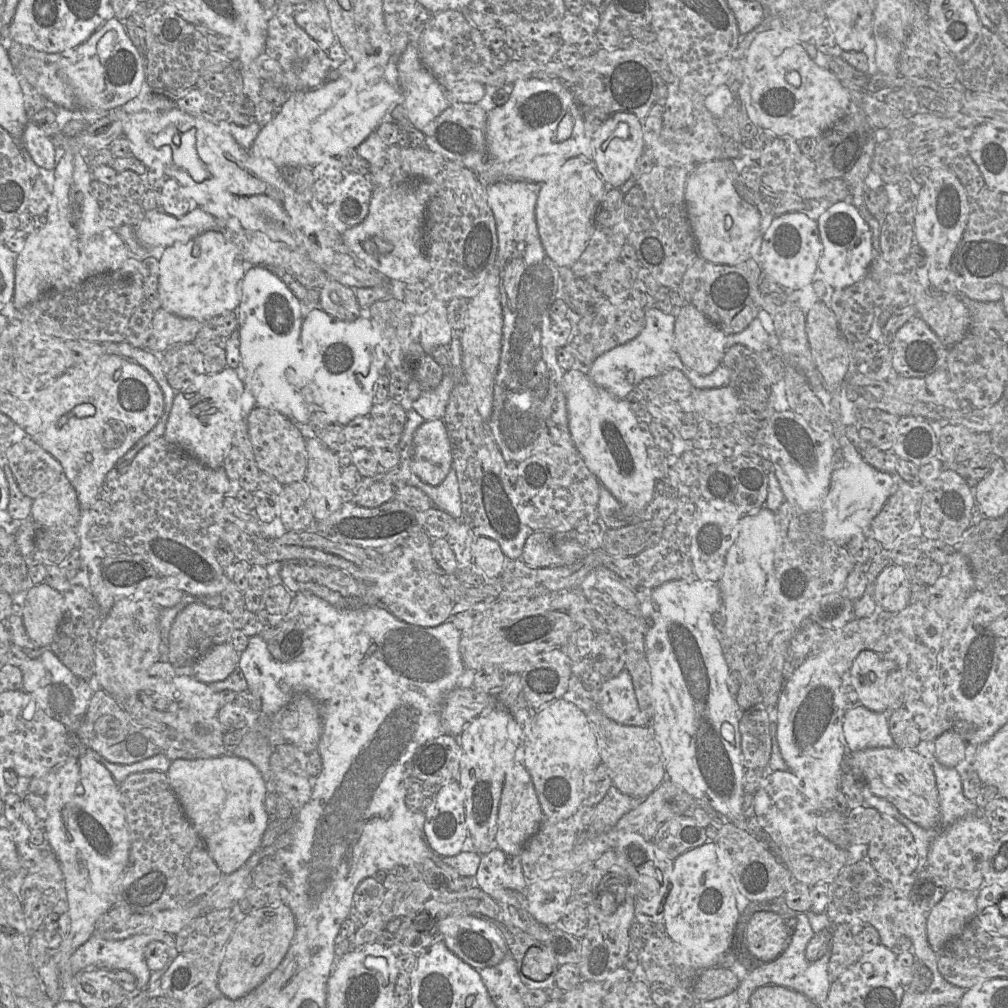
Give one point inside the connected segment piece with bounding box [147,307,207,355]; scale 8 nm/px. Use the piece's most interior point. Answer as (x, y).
(168, 329)

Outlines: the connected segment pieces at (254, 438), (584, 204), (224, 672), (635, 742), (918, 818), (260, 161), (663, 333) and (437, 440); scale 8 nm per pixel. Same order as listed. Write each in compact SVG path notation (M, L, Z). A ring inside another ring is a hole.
M255 407L246 418L248 434L256 464L283 485L305 481L307 452L305 438L298 425L273 409Z
M531 77L525 79L519 79L510 86L510 95L507 101L500 105L493 104L493 94L499 87L485 86L486 93L484 97L478 102L478 105L483 105L483 108L486 109L487 114L487 127L486 127L486 160L483 163L483 169L477 172L478 178L484 183L485 186L492 184L497 181L502 180L518 180L525 182L532 182L537 185L541 185L538 191L538 197L536 202L535 217L538 228L539 237L542 243L542 246L549 256L549 258L558 266L558 267L569 267L577 261L577 259L582 254L583 250L587 246L591 235L594 230L594 223L596 220L596 215L599 211L600 204L605 196L605 193L609 188L611 188L602 175L598 172L597 167L593 161L593 149L592 149L592 132L585 130L585 116L582 113L579 105L577 104L572 92L566 87L558 84L557 82L551 82L538 77ZM566 114L571 114L574 120L573 130L570 136L564 141L556 141L556 131L557 126L563 119Z
M231 643L217 645L193 664L192 675L205 684L222 681L238 667L239 658Z
M569 690L562 698L575 704L587 716L596 736L602 763L609 772L613 786L618 790L629 796L643 799L652 793L666 779L660 748L654 738L653 729L651 730L651 728L648 727L651 721L649 721L646 726L621 725L606 717L599 709L597 703L590 699L578 697L574 692Z
M897 746L848 752L847 764L873 795L888 800L903 816L924 829L940 826L940 803L930 762L916 749Z
M177 106L166 112L138 111L125 118L123 136L130 143L133 157L141 161L148 170L162 170L166 175L166 181L159 192L160 209L168 215L182 217L199 207L218 220L237 218L246 231L260 231L273 241L304 250L322 269L331 262L338 246L343 244L341 234L328 225L324 218L319 218L314 213L285 181L281 170L271 160L255 157L243 149L218 122L190 115Z
M655 307L645 309L645 325L641 332L634 339L595 358L587 375L595 384L619 399L624 399L644 378L659 377L670 369L680 370L695 390L727 386L729 372L722 363L707 375L699 374L682 363L675 351L674 326L675 315L673 313L666 314Z
M424 420L411 441L411 469L424 483L437 486L452 468L452 451L445 423Z

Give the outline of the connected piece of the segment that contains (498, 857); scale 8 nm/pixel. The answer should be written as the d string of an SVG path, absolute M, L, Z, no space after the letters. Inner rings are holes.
M498 847L482 854L475 883L496 902L500 898L500 891L525 893L529 884L519 856L510 856Z

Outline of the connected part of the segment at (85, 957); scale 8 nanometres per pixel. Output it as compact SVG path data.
M150 931L144 934L136 934L121 940L106 940L93 934L85 943L78 947L67 959L66 962L58 965L60 971L63 998L77 1001L77 993L74 987L74 975L86 968L108 968L113 970L128 971L137 980L136 990L146 990L149 988L151 971L146 965L145 949L152 941L160 941L161 931Z

